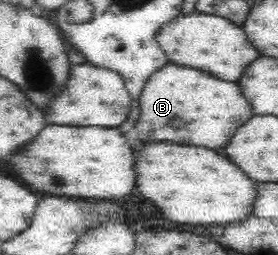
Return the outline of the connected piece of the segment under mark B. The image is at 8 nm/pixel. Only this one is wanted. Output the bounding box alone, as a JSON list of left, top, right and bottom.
[135,64,251,150]

